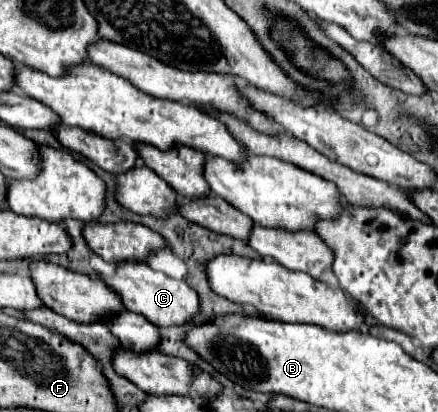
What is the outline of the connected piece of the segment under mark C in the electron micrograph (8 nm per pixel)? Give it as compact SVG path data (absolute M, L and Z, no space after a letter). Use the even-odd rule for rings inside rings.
M125 260L123 264L119 262L119 264L115 264L113 276L99 274L99 278L115 294L119 294L119 298L121 298L121 302L127 310L143 314L155 326L185 324L197 314L197 308L199 308L197 292L183 280L175 280L175 278L169 278L167 274L163 274L163 272L151 270L145 262L137 262L137 260Z

